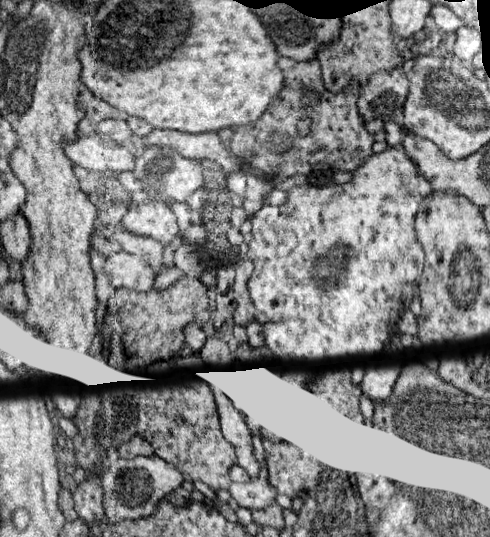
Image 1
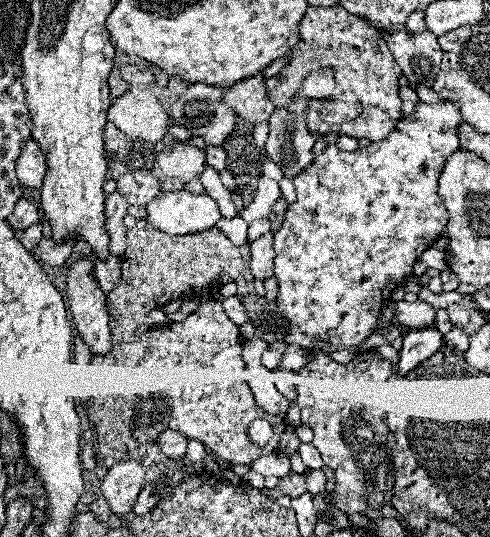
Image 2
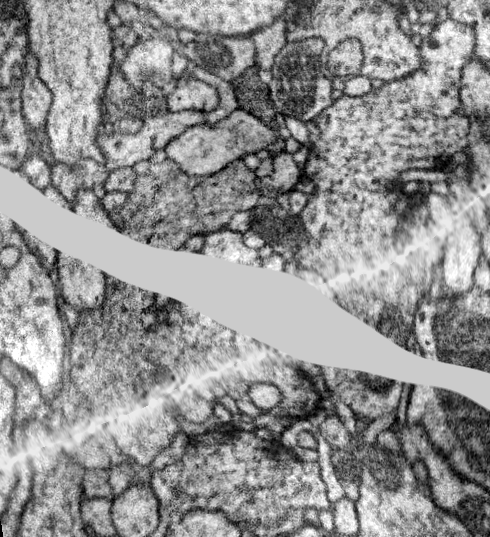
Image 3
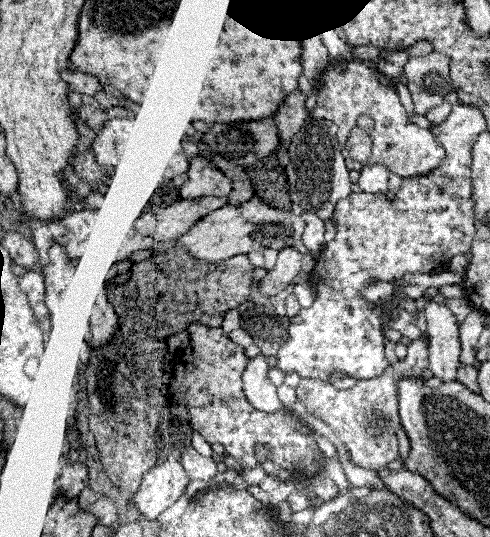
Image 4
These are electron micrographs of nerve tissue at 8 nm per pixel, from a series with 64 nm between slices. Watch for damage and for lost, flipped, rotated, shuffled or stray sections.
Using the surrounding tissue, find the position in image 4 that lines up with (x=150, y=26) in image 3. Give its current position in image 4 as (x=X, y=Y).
(x=117, y=102)

